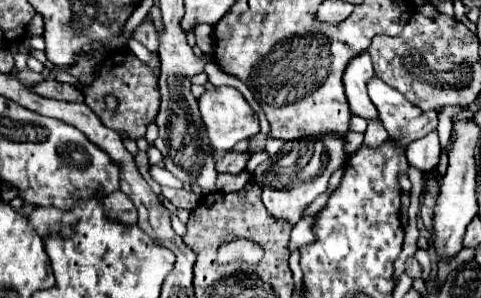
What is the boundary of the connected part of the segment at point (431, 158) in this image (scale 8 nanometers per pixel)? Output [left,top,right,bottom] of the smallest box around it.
[407,132,441,172]

